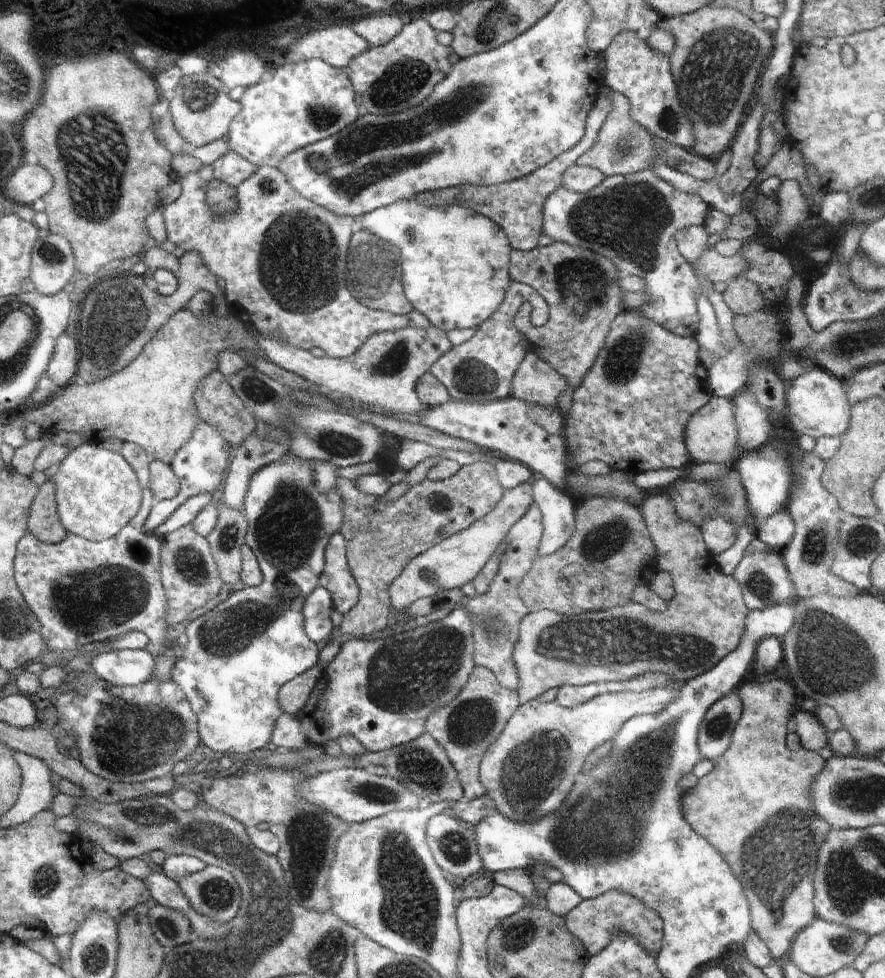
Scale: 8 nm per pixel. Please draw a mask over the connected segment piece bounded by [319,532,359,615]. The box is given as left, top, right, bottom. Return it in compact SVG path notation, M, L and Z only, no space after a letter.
M342 533L333 534L324 550L324 572L319 578L319 586L329 590L334 608L343 615L359 601L359 586L349 569L345 552Z

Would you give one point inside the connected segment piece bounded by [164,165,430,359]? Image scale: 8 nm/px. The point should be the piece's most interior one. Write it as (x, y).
(283, 258)

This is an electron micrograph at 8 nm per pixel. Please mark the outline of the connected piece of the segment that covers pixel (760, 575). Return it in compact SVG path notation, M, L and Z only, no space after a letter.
M780 551L745 554L736 566L733 576L742 589L743 599L749 611L764 610L776 603L792 604L798 598Z

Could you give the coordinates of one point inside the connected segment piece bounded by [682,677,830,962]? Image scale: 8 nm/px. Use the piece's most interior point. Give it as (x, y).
(757, 795)

